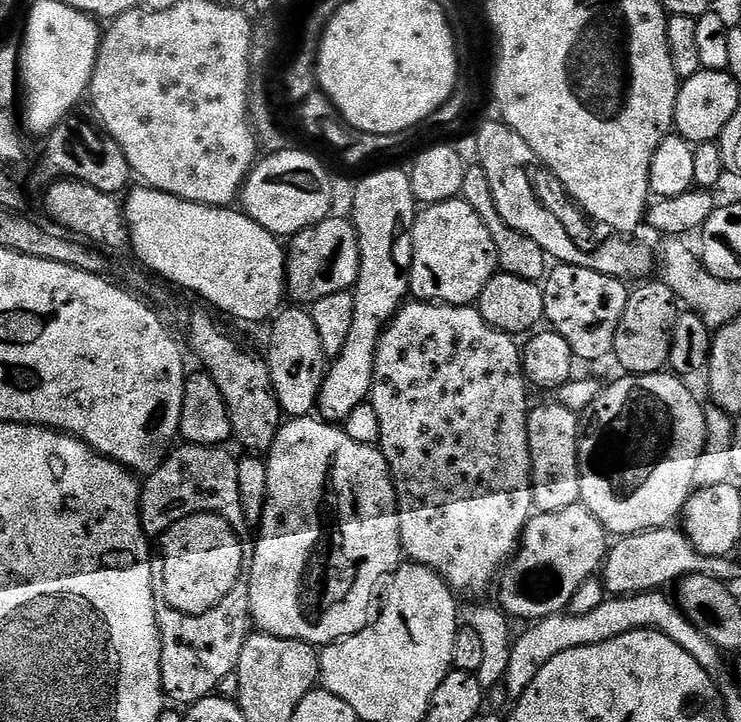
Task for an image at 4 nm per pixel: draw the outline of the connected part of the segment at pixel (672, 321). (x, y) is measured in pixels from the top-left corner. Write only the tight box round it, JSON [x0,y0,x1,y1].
[614,282,678,376]

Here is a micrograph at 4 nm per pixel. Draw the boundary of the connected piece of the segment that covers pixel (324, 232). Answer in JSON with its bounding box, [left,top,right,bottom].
[286,214,360,306]

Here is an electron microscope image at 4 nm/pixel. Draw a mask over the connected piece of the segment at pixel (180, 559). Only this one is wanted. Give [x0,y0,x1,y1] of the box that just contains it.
[160,512,246,616]

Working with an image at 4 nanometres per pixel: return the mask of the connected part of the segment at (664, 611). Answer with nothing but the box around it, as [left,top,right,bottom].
[502,590,725,697]

